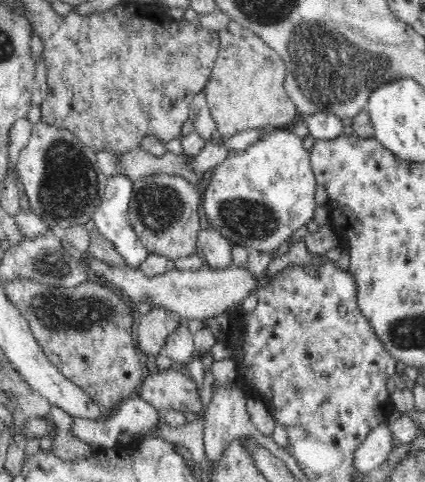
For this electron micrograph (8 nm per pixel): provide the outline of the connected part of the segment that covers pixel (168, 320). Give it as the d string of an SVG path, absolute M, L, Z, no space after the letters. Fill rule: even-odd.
M152 307L147 314L142 315L136 326L135 340L138 350L147 356L157 356L162 350L165 340L180 325L180 317L166 309Z

